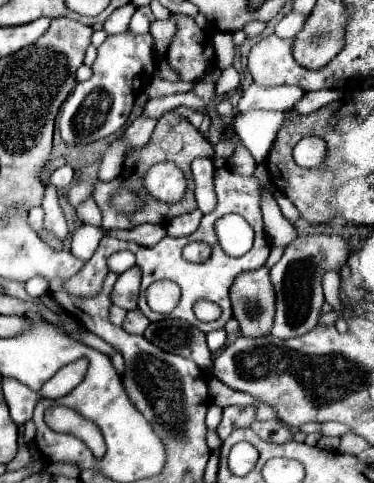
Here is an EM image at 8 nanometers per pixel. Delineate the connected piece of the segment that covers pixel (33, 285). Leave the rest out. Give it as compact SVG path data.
M34 277L25 283L27 293L33 298L39 298L48 292L48 283L44 277Z

